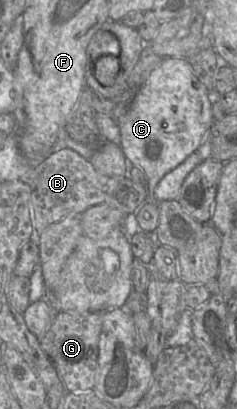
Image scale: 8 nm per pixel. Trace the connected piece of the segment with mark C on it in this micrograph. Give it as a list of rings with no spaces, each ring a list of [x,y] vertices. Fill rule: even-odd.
[[[163,58],[150,73],[135,96],[130,108],[119,121],[121,150],[125,157],[141,168],[147,178],[149,197],[159,181],[197,152],[214,124],[213,96],[195,76],[186,59]]]

